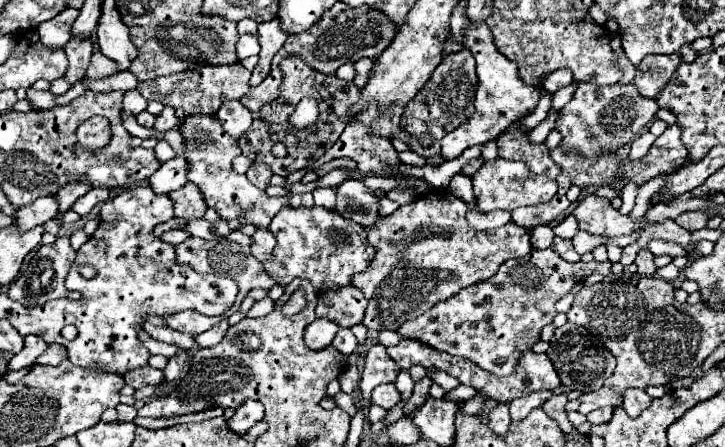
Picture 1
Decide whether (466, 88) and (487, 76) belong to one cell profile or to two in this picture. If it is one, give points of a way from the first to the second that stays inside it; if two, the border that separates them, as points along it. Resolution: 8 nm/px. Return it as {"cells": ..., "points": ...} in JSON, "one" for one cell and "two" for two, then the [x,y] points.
{"cells":"two","points":[[441,155],[442,138],[448,132],[452,132],[460,124],[463,124],[475,110],[475,95],[478,85],[476,61],[472,52],[463,47]]}

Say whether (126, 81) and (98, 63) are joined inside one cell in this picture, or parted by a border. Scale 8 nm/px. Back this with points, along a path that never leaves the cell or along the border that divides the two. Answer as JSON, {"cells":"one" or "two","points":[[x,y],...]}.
{"cells":"two","points":[[86,77],[88,77],[90,80],[98,81],[113,76],[114,74],[117,74],[117,71]]}

